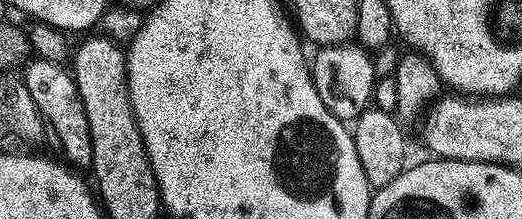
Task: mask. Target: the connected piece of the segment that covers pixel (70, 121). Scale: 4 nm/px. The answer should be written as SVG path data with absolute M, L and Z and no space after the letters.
M38 56L31 60L22 66L21 76L25 87L29 87L29 95L33 95L33 103L37 103L37 111L43 117L44 126L59 140L60 147L72 157L72 162L90 162L93 139L89 135L89 119L85 119L85 103L81 103L74 76L57 62Z

